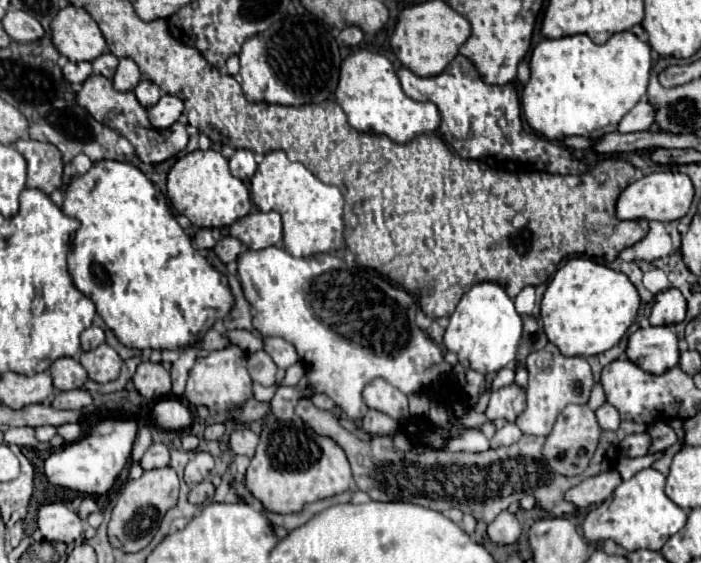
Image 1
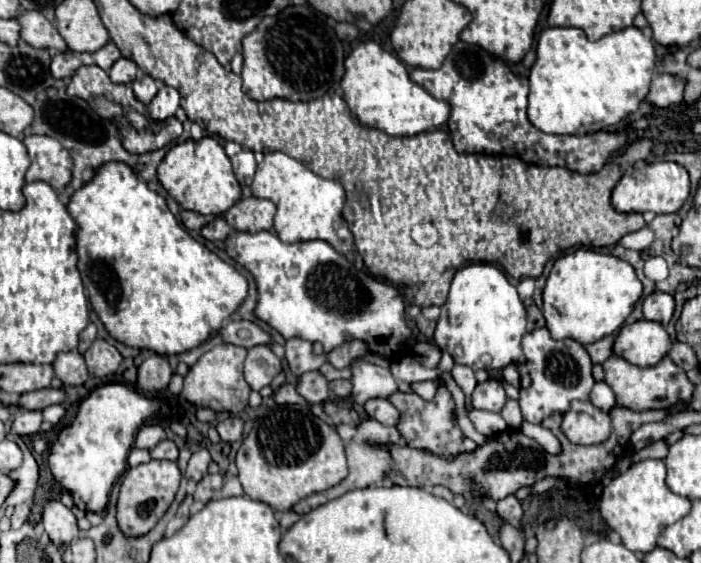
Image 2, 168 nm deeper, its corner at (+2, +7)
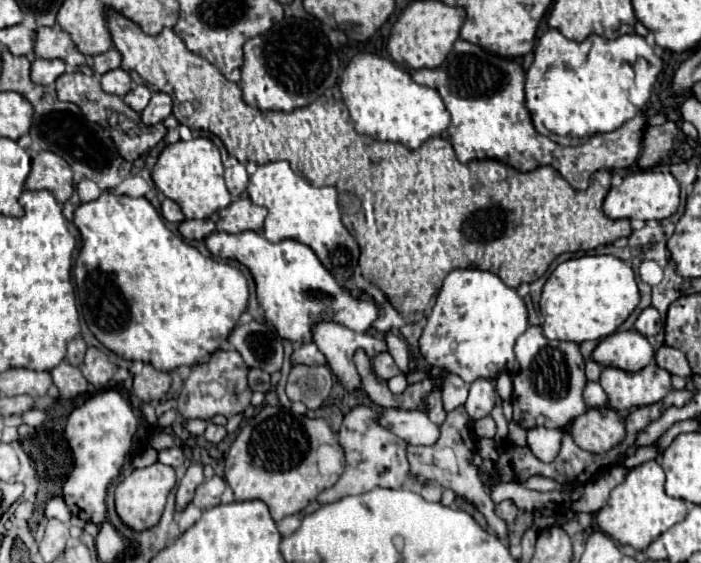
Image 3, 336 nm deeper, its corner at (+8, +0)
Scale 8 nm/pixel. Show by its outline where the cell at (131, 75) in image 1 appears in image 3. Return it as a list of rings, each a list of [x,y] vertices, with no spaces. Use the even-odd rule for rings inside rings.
[[[121,67],[119,69],[113,69],[113,71],[107,71],[103,77],[101,77],[101,85],[103,85],[103,91],[107,93],[113,93],[113,95],[119,95],[123,97],[127,91],[131,91],[133,83],[131,83],[131,77],[127,75],[127,71],[123,71]]]

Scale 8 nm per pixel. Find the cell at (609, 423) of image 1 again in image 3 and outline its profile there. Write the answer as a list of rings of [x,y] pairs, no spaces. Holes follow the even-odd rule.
[[[589,381],[587,387],[585,387],[583,397],[585,397],[585,403],[587,403],[589,409],[597,409],[597,407],[607,405],[607,393],[603,391],[603,387],[599,383]]]

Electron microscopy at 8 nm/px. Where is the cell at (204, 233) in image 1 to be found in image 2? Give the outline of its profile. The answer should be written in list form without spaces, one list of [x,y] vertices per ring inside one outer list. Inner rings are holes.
[[[181,210],[181,222],[187,228],[203,228],[205,226],[205,218],[197,212],[189,212],[189,210]]]

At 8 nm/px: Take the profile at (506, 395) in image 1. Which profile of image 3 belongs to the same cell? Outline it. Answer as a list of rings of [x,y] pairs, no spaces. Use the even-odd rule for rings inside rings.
[[[477,379],[469,387],[469,397],[465,401],[465,409],[471,419],[481,419],[487,417],[495,405],[495,387],[489,379]]]

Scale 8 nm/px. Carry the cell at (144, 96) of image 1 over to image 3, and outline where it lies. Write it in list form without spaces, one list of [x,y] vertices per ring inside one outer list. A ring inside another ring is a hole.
[[[145,85],[133,87],[133,89],[123,97],[123,101],[125,101],[131,109],[135,109],[137,113],[141,113],[141,111],[147,107],[149,99],[151,99],[151,91],[149,91]]]

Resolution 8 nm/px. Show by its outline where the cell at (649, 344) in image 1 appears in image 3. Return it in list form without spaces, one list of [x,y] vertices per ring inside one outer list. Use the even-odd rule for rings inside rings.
[[[623,331],[605,337],[593,351],[593,359],[601,365],[617,367],[623,371],[641,371],[655,357],[655,349],[639,331]]]

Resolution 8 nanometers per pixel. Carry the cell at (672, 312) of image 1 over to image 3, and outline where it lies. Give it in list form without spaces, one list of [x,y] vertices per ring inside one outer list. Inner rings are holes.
[[[647,307],[645,311],[641,311],[641,315],[639,315],[637,323],[635,323],[635,329],[645,337],[655,337],[661,327],[663,327],[661,315],[659,315],[659,311],[655,307]]]

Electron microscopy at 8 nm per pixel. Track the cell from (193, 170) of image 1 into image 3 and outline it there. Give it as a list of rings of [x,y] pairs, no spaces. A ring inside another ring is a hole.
[[[205,137],[191,141],[177,141],[167,145],[153,167],[155,187],[171,201],[175,201],[187,219],[209,219],[231,203],[231,195],[223,181],[223,163],[219,149]]]

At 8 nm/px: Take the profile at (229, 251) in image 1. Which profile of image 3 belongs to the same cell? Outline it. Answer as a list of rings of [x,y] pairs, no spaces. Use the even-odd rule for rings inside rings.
[[[187,219],[179,225],[179,231],[189,241],[193,241],[193,239],[203,241],[211,233],[215,233],[215,223],[213,223],[213,219]]]

